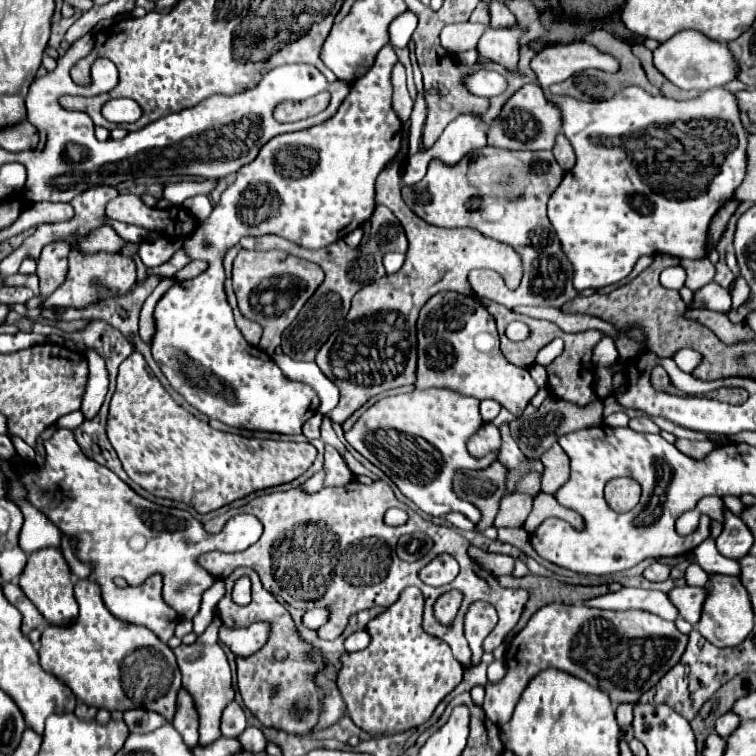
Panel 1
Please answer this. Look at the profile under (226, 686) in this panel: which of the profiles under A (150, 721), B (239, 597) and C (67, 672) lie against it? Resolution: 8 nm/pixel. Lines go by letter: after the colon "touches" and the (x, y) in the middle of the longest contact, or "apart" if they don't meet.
A: apart
B: apart
C: touches (178, 667)

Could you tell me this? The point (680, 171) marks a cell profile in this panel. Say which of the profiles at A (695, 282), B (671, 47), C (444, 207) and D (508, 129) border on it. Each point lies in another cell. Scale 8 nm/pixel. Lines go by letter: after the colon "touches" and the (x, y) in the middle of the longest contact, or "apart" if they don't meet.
A: touches (692, 259)
B: touches (711, 88)
C: touches (557, 235)
D: touches (557, 107)

